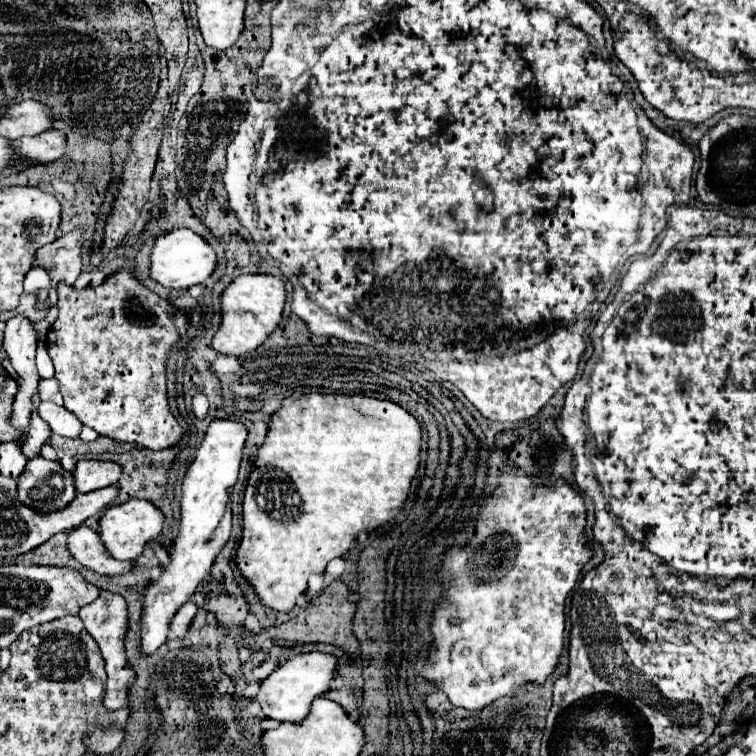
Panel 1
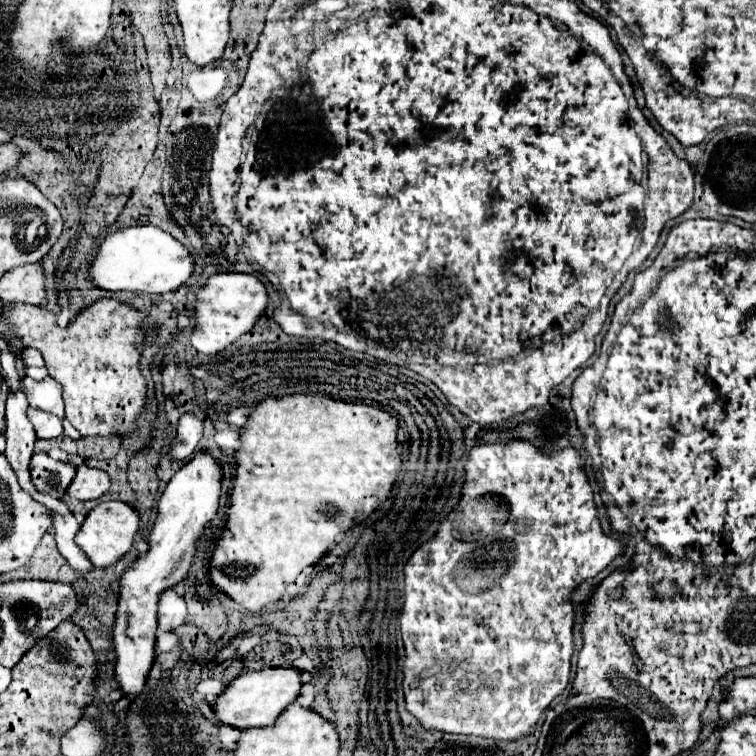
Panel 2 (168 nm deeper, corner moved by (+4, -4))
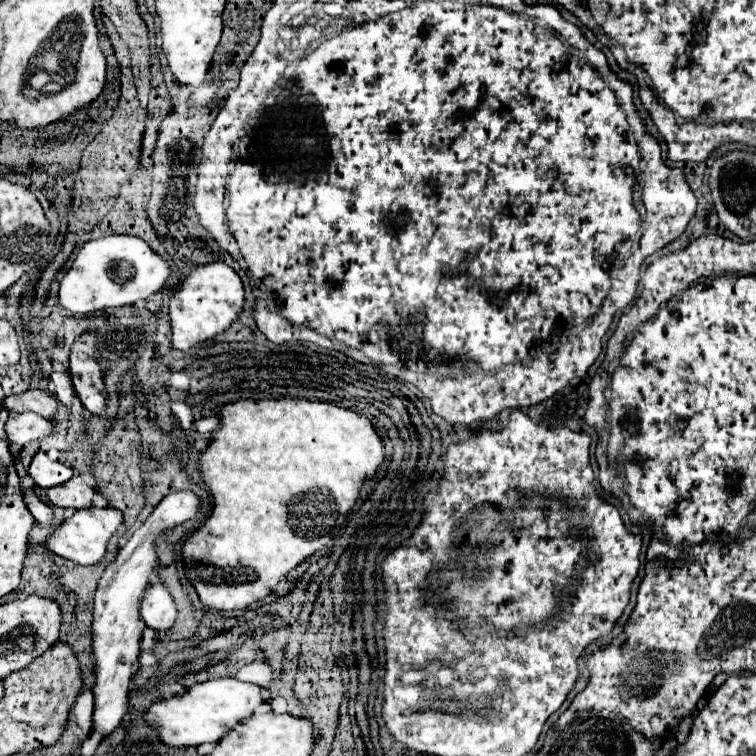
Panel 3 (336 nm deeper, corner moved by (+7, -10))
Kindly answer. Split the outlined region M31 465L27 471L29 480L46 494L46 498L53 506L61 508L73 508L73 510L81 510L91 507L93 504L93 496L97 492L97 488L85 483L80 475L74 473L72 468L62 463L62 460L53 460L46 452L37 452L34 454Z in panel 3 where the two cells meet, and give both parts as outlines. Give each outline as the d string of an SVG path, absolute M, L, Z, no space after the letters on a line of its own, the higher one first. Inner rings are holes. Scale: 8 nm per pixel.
M37 452L32 459L27 471L28 477L41 492L67 482L75 474L62 460L53 460L46 452Z
M74 474L67 482L49 488L44 493L53 506L81 510L92 506L97 491L96 487L86 484L80 475Z

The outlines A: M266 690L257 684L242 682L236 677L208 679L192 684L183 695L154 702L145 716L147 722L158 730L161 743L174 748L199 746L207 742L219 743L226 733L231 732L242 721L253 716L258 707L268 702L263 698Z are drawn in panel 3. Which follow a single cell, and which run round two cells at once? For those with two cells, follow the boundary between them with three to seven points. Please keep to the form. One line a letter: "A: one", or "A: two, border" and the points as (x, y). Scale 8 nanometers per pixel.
A: one

